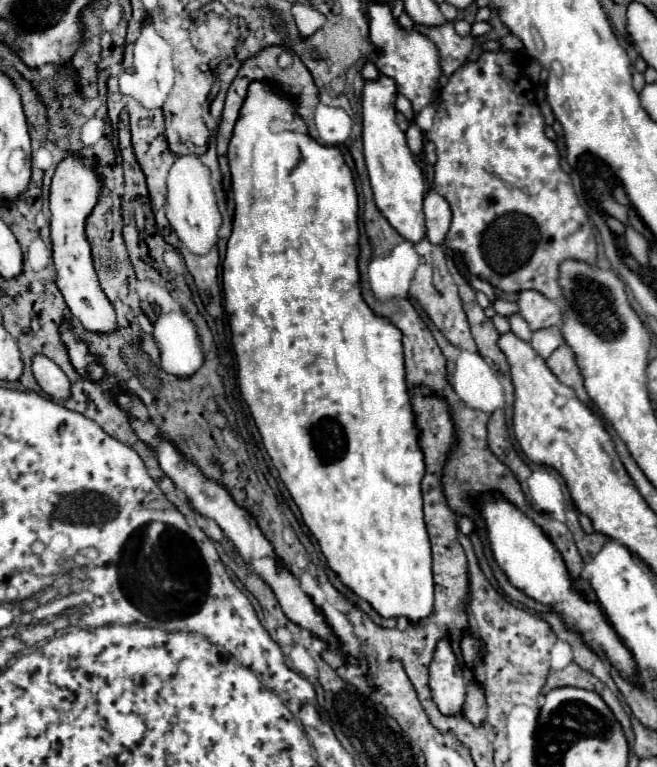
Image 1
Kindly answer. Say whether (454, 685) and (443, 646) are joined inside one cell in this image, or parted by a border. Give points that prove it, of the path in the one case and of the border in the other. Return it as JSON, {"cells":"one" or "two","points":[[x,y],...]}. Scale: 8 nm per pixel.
{"cells":"one","points":[[451,680],[448,665]]}

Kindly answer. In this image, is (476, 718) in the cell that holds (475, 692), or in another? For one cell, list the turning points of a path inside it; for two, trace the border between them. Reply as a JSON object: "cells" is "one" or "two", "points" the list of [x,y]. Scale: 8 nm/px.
{"cells":"one","points":[[474,705]]}

